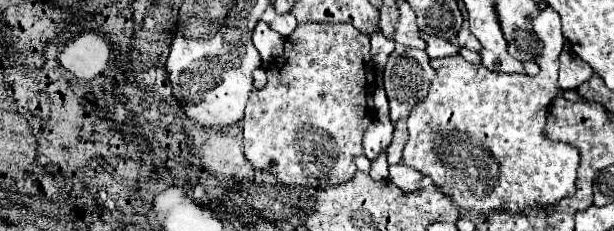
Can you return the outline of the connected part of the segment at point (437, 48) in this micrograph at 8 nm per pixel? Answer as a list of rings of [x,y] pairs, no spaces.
[[[420,31],[420,37],[426,41],[426,53],[428,53],[428,57],[454,55],[454,45],[450,45],[448,41],[444,41],[444,39],[440,39],[440,37],[424,35],[424,31]]]

